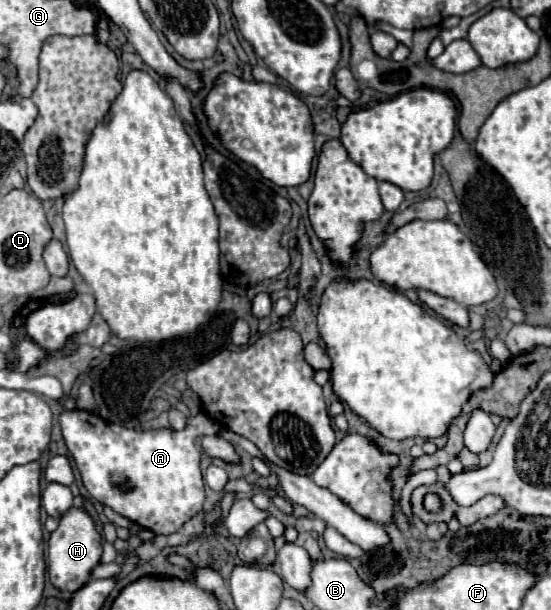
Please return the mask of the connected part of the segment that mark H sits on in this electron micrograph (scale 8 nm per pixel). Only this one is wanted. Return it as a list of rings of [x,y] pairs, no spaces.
[[[70,507],[62,519],[58,529],[50,535],[48,541],[48,575],[54,587],[66,593],[78,591],[88,579],[94,565],[100,561],[102,555],[102,537],[90,517],[90,513],[82,507]]]

